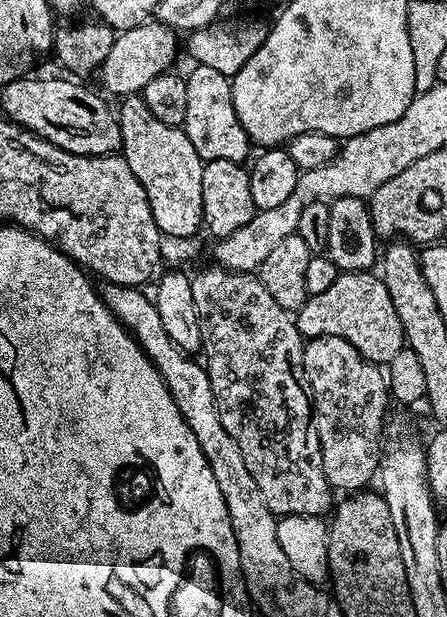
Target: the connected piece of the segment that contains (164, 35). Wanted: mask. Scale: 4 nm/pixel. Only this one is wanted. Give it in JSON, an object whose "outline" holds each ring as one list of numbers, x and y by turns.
{"outline":[[148,21,140,27,118,32,113,49,109,49,109,57,101,68,104,87,102,90,108,96,119,95,118,97,142,93,145,85,153,81,153,77,168,74,172,70,171,62,175,59,175,50,178,47,180,50,181,47,180,40,178,43,175,39,178,39,176,32,158,21]]}

